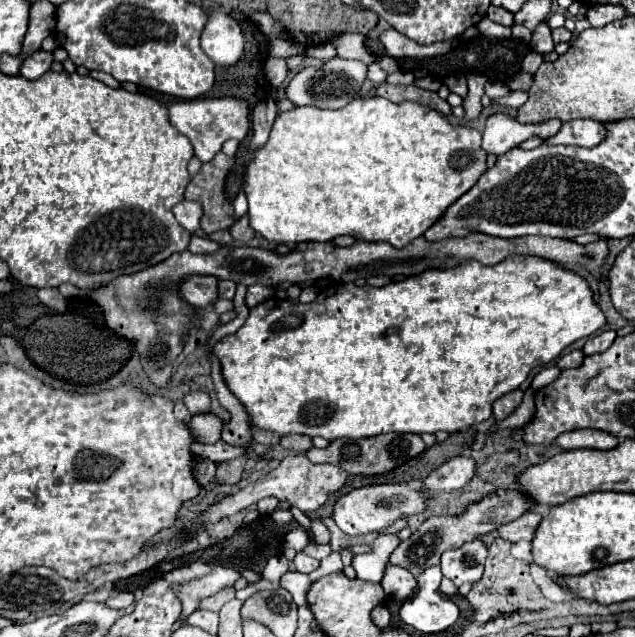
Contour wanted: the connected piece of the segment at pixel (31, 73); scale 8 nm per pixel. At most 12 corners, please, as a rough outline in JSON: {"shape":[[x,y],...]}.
{"shape":[[38,50],[24,60],[20,76],[40,78],[50,70],[52,54]]}

